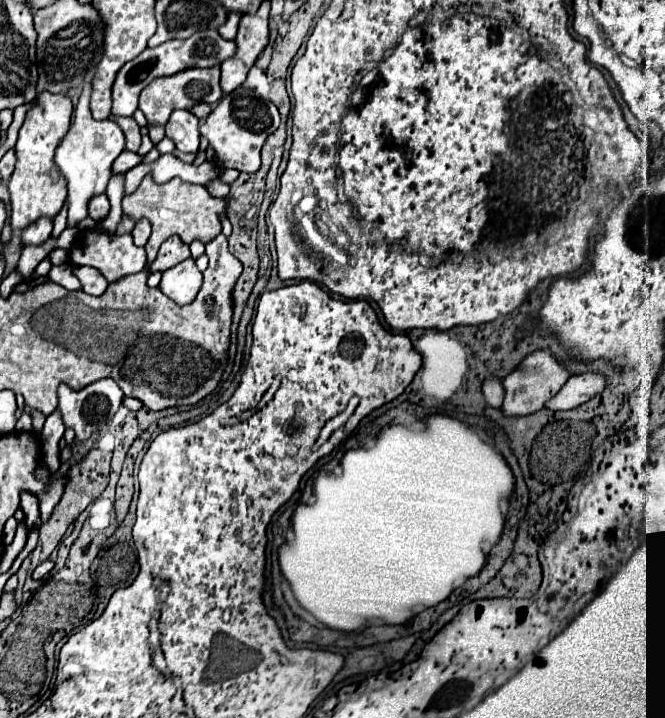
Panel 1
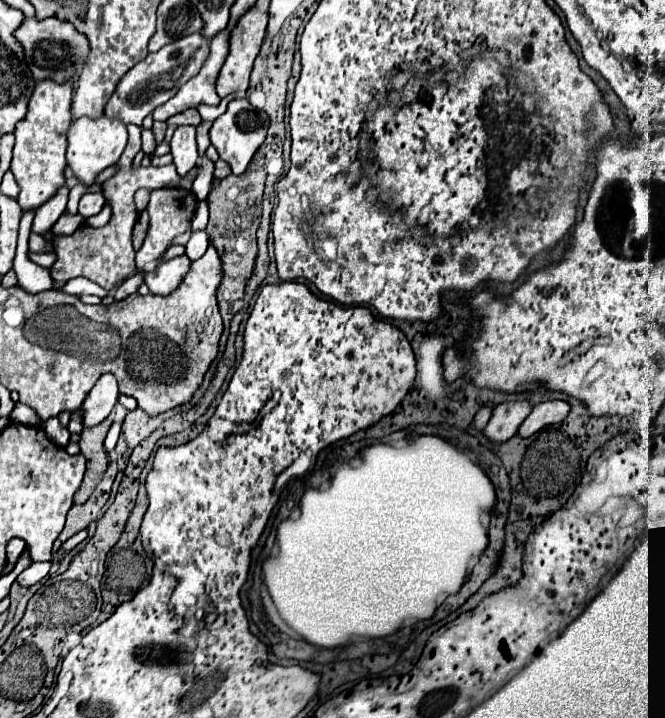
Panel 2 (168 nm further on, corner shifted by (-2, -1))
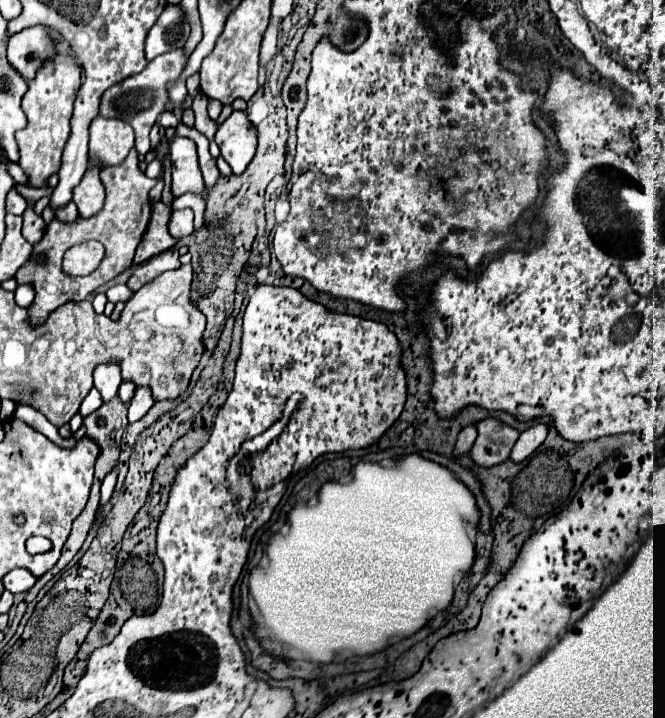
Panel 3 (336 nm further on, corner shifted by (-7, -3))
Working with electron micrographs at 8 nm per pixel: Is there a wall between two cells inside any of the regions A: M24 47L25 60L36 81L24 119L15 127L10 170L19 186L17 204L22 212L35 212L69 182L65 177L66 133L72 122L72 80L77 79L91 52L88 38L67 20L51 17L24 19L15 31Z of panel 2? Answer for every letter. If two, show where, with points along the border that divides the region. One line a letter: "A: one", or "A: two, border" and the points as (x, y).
A: two, border (70, 81), (65, 80), (57, 83), (51, 78), (46, 78), (36, 82)

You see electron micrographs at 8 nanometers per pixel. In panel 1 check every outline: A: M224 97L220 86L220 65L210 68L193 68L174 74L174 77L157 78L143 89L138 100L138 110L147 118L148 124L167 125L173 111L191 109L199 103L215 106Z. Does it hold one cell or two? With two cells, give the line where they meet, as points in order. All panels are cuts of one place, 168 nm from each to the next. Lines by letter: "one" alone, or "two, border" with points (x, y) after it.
A: one

